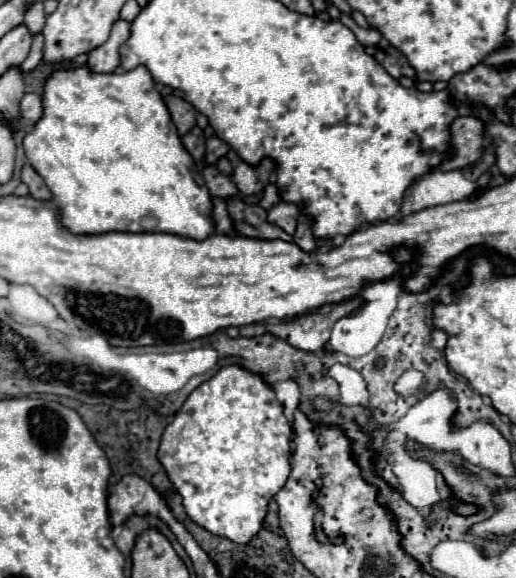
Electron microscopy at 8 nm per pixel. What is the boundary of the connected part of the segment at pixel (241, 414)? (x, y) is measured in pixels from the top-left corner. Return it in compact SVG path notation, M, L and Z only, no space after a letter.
M227 365L187 397L165 429L157 457L167 469L173 487L181 493L187 515L197 525L235 543L247 543L261 529L269 499L275 497L289 479L291 437L293 429L283 415L283 405L277 401L273 387L261 375L241 365Z

